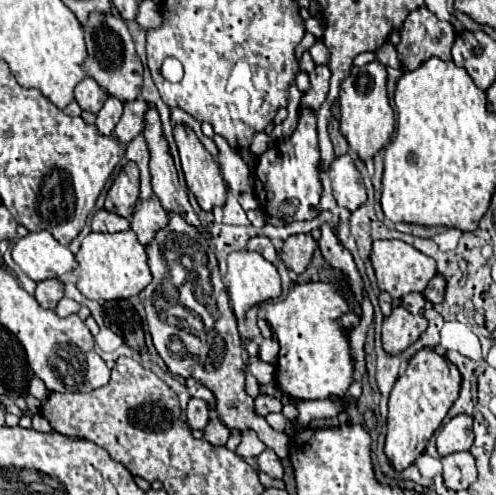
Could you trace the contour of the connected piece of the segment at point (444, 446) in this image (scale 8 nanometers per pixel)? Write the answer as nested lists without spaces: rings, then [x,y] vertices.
[[[459,414],[451,418],[437,434],[437,450],[441,456],[469,450],[473,444],[473,418]]]

